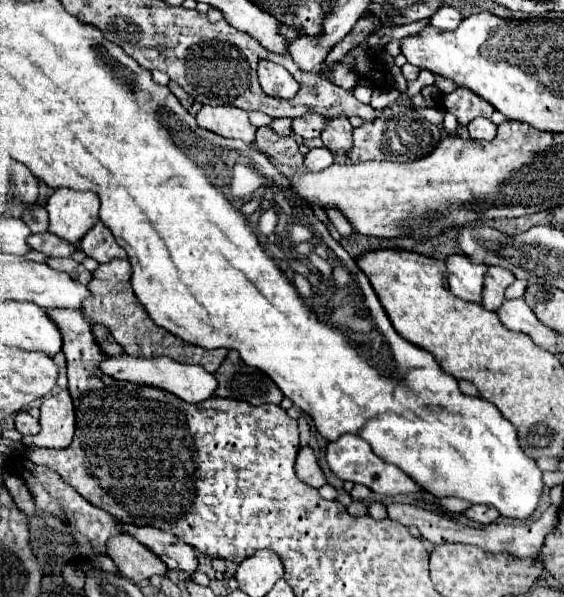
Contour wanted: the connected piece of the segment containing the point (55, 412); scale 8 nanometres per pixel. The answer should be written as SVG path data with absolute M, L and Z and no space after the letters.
M69 390L43 398L39 422L39 434L23 436L21 442L25 448L67 448L71 444L75 432L75 414Z

